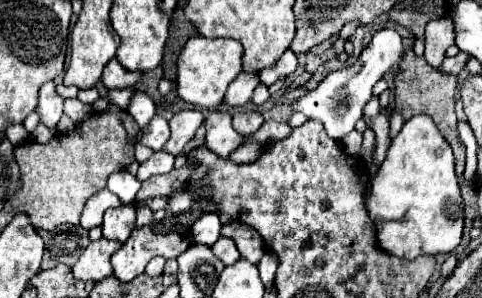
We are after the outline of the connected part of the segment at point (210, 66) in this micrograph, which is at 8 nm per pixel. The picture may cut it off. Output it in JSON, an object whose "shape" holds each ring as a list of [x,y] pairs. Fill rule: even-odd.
{"shape":[[[204,36],[190,38],[178,56],[178,78],[176,78],[178,96],[184,102],[200,108],[220,106],[228,84],[240,74],[240,58],[242,58],[242,46],[238,40],[232,38],[210,40]]]}

